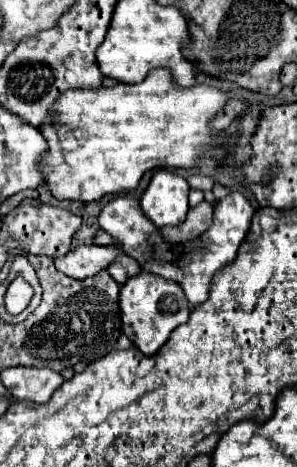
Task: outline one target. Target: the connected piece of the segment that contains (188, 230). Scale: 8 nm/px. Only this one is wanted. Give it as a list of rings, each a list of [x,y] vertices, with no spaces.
[[[206,201],[200,203],[196,209],[188,211],[188,221],[178,227],[164,227],[160,229],[160,235],[170,243],[182,243],[200,237],[206,227],[212,223],[212,205]]]

